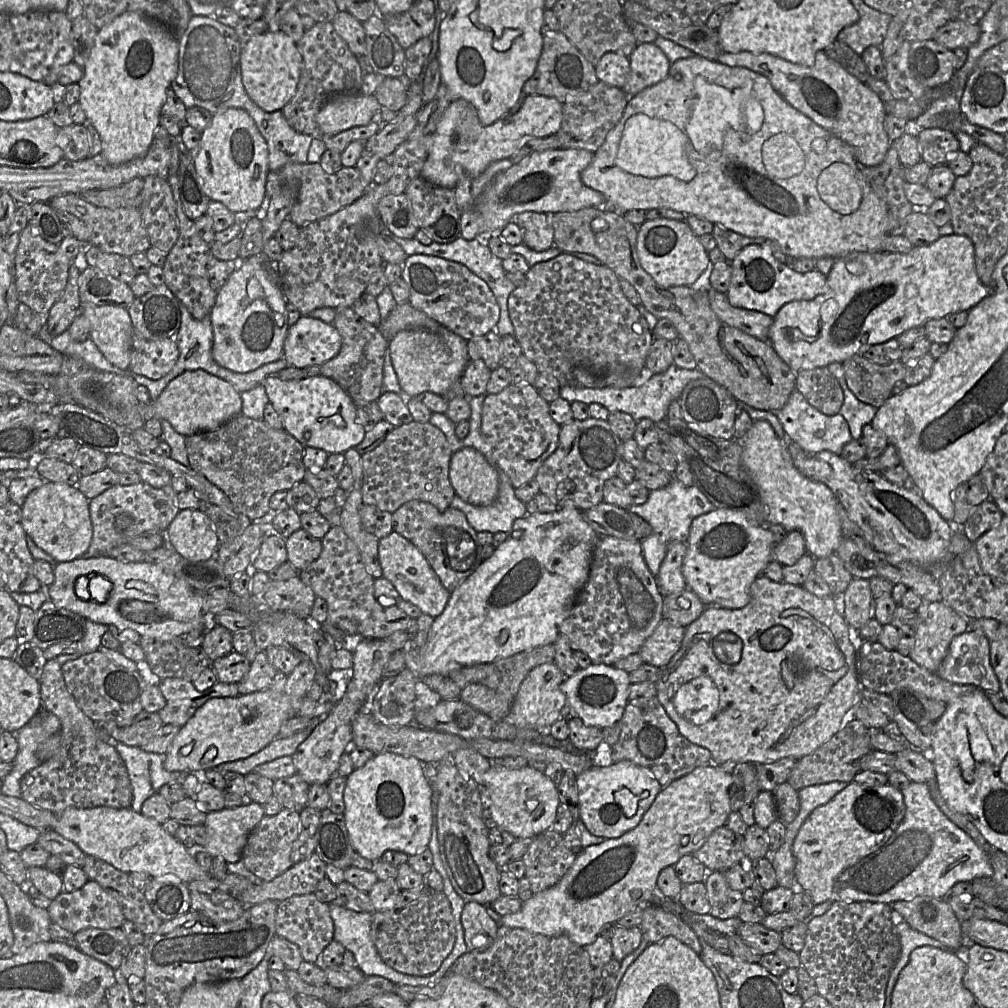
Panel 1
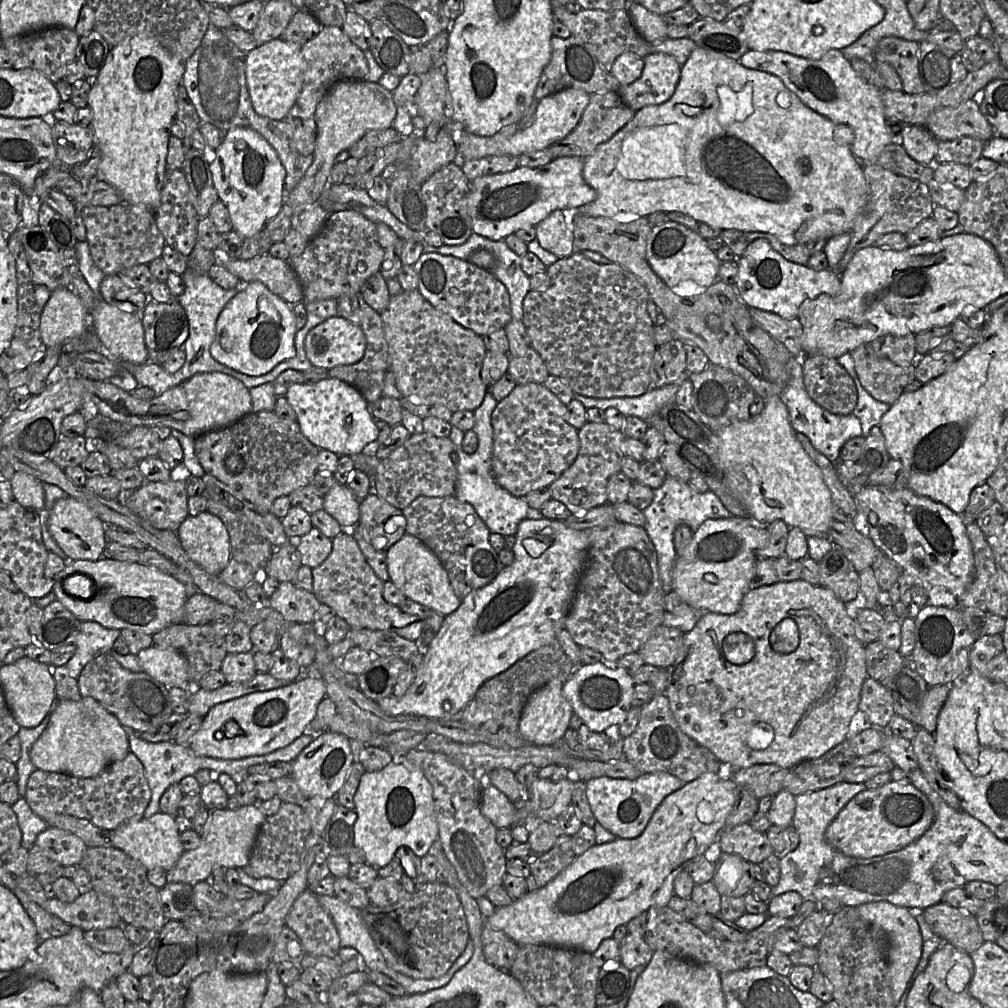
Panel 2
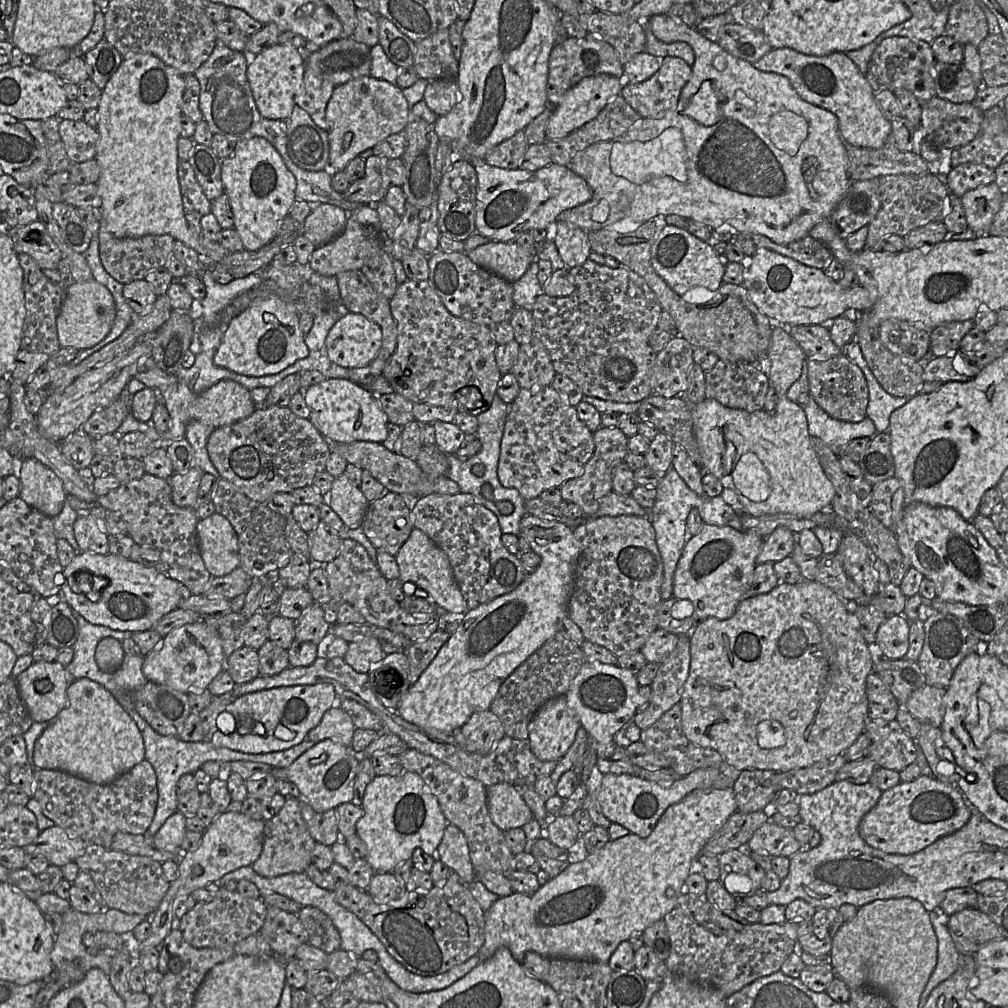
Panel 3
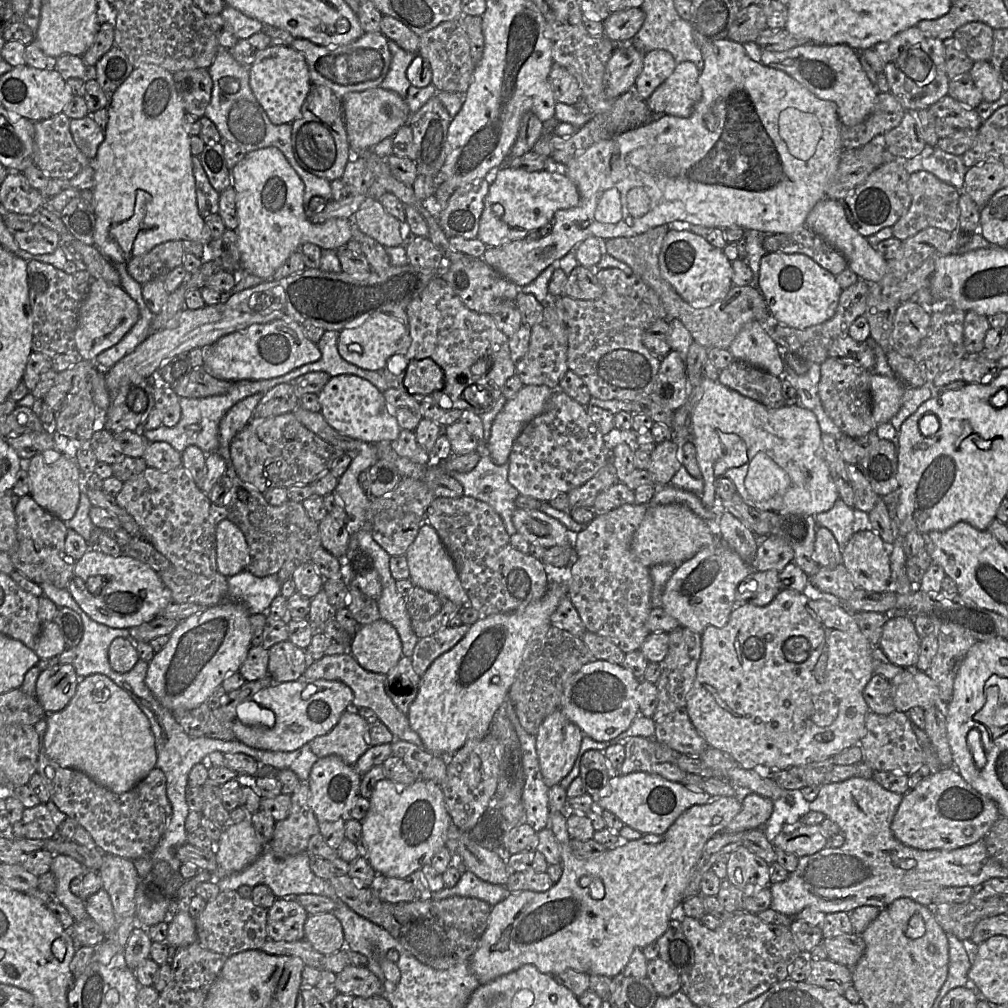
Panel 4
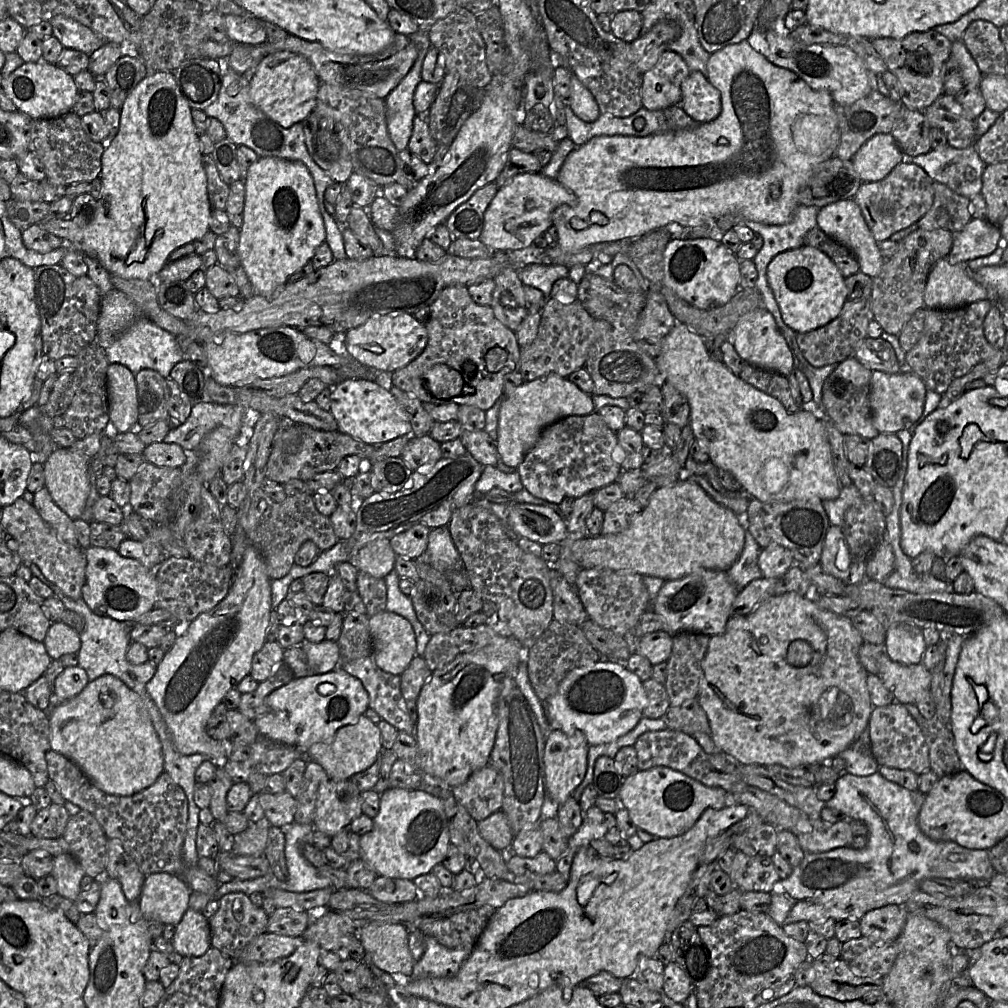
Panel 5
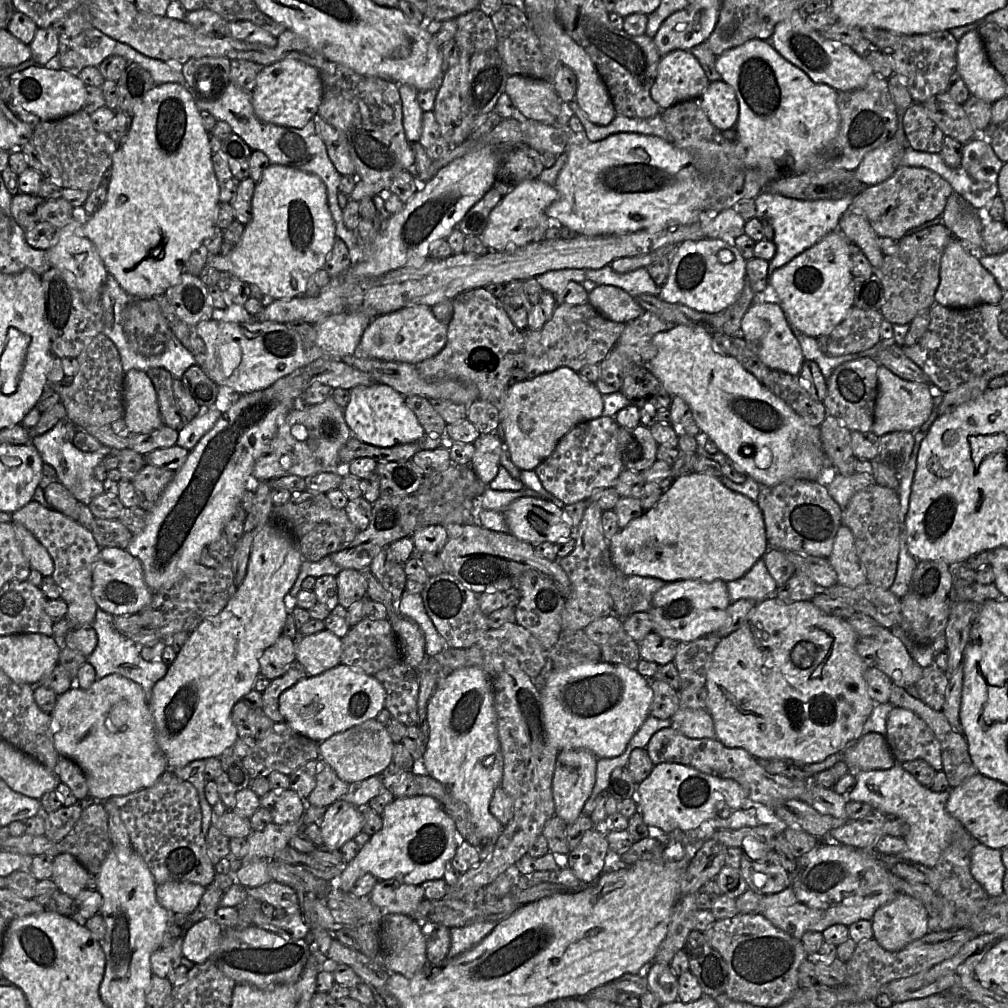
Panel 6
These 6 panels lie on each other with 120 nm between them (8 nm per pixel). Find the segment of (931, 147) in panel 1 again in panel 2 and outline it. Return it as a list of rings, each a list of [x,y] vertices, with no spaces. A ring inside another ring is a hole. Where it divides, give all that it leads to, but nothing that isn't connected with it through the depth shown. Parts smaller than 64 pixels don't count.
[[[961,137],[950,141],[938,141],[935,163],[959,163],[971,165],[982,157],[987,141],[972,137]]]

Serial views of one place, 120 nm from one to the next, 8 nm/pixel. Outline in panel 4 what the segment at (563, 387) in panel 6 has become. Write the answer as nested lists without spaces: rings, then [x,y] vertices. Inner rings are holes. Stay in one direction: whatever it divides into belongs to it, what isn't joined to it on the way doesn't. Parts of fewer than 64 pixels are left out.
[[[523,385],[498,413],[491,427],[488,449],[496,465],[506,464],[514,441],[524,427],[545,409],[553,389],[545,385]]]

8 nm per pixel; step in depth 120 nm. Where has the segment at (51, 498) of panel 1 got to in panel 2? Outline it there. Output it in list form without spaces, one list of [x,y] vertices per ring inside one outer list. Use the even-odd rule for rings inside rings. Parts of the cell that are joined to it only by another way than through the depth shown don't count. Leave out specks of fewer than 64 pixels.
[[[72,496],[57,500],[49,510],[48,529],[69,560],[98,560],[107,543],[107,528],[96,513]]]

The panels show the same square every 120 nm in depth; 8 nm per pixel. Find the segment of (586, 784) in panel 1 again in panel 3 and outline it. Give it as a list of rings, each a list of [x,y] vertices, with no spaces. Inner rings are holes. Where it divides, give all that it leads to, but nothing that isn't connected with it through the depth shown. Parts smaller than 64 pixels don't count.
[[[724,760],[719,768],[699,768],[675,781],[651,781],[631,774],[604,774],[598,788],[588,795],[595,799],[602,813],[641,838],[649,836],[665,810],[696,789],[733,789],[741,771]]]

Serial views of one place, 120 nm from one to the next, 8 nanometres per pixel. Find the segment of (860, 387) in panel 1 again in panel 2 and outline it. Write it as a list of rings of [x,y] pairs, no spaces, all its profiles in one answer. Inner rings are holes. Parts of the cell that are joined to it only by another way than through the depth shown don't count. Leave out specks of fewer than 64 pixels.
[[[862,344],[851,352],[862,387],[876,400],[892,405],[915,379],[915,366],[897,365],[878,357],[870,344]]]

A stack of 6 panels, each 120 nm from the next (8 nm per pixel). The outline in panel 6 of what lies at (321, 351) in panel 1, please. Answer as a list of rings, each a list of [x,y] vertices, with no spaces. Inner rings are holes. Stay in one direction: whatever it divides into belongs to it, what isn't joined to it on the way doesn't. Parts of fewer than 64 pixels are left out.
[[[408,306],[374,317],[364,330],[355,355],[416,365],[444,348],[447,342],[447,329],[447,324],[434,316],[430,306]]]

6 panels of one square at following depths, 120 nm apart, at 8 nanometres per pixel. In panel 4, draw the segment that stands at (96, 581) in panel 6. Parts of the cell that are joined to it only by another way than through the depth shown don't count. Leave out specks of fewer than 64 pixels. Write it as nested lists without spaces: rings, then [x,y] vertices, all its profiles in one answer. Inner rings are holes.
[[[89,549],[76,561],[73,573],[67,589],[74,600],[92,620],[112,628],[130,629],[148,622],[172,602],[171,592],[159,574],[129,556],[112,556],[98,549]],[[92,576],[103,577],[103,587],[98,593],[87,589],[87,581]]]

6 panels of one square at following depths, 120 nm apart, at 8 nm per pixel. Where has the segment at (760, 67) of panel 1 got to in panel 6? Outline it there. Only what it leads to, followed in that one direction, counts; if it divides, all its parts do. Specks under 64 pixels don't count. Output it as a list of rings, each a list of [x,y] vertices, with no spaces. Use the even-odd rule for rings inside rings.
[[[802,9],[795,10],[780,22],[769,39],[774,49],[788,62],[805,72],[817,84],[826,84],[838,92],[848,92],[863,87],[874,73],[870,64],[850,47],[822,37],[819,31],[805,23],[808,15]]]

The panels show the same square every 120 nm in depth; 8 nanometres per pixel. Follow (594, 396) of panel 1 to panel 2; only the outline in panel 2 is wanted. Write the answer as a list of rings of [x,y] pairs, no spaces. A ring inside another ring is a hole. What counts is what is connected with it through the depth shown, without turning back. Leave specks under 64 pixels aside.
[[[679,383],[668,384],[660,388],[652,387],[638,397],[591,398],[575,393],[574,398],[586,409],[599,408],[604,411],[607,408],[615,408],[625,416],[634,416],[646,421],[662,407],[675,401],[679,387]]]

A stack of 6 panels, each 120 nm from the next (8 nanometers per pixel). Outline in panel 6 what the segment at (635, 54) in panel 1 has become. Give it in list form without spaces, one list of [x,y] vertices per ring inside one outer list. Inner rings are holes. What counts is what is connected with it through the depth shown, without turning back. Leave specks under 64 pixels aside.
[[[722,81],[710,82],[699,100],[710,122],[720,131],[735,127],[739,103],[731,86]]]

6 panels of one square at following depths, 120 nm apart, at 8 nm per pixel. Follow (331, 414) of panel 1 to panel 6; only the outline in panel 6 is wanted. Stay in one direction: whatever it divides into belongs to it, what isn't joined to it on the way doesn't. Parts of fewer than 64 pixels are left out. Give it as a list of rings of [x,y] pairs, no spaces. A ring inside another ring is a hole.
[[[379,383],[350,389],[350,401],[344,408],[344,418],[352,435],[361,442],[378,447],[419,441],[425,436],[425,431],[415,413],[405,403],[404,397],[391,386]]]

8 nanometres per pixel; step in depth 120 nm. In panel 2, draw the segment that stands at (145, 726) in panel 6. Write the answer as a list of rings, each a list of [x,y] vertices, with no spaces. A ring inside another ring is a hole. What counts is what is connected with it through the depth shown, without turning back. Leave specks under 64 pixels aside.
[[[83,697],[79,701],[56,701],[48,726],[30,749],[30,759],[44,771],[93,778],[112,763],[125,759],[129,753],[128,736],[117,717],[95,699]]]

